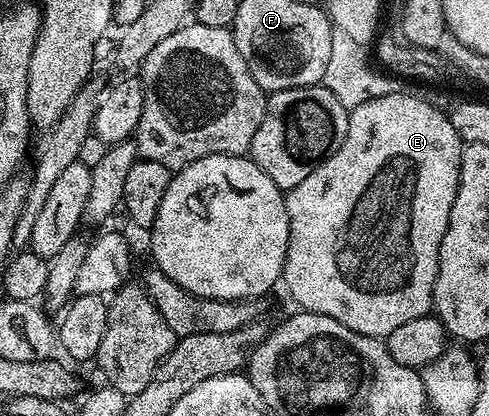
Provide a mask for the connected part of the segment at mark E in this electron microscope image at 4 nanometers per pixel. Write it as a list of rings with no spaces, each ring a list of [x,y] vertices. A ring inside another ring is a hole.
[[[411,91],[382,95],[370,99],[361,106],[354,107],[348,114],[346,139],[342,139],[342,147],[329,153],[328,158],[298,187],[287,190],[284,202],[286,215],[290,223],[288,236],[288,254],[284,260],[284,275],[282,285],[288,288],[288,293],[297,301],[301,310],[326,315],[330,319],[338,319],[342,327],[350,327],[350,331],[358,331],[358,335],[386,339],[397,327],[410,323],[410,319],[422,319],[433,312],[432,296],[434,283],[438,275],[438,259],[442,247],[442,235],[446,235],[446,227],[450,223],[450,209],[454,207],[454,197],[458,195],[460,179],[460,156],[464,154],[464,145],[458,131],[454,131],[454,123],[447,112],[435,109],[428,101],[415,97]]]

